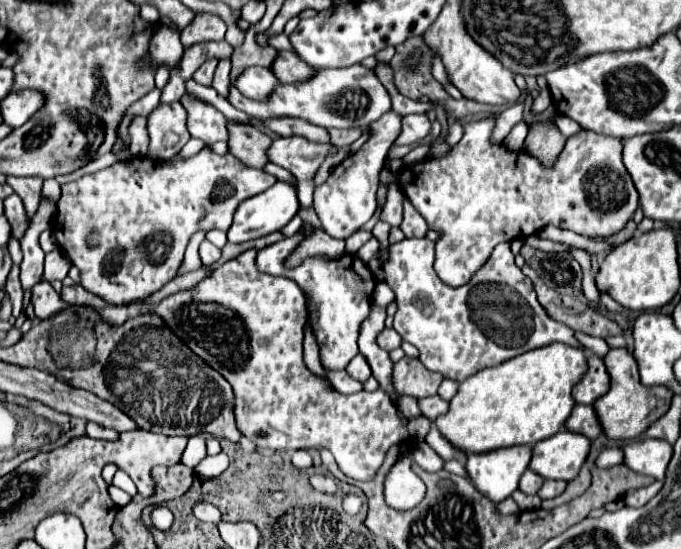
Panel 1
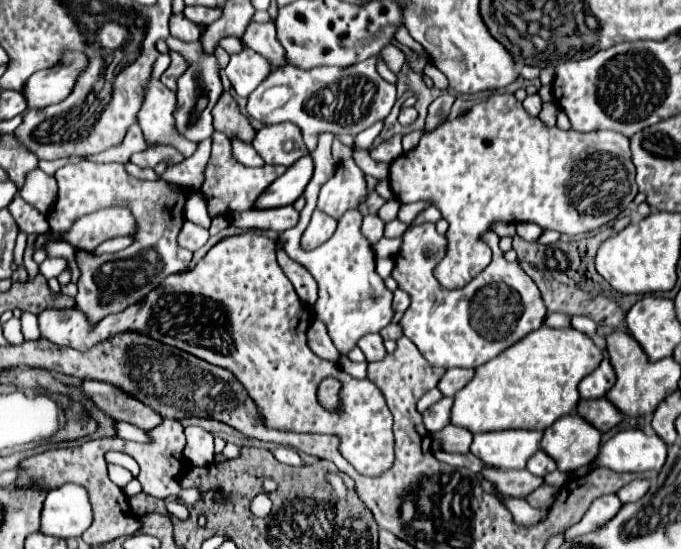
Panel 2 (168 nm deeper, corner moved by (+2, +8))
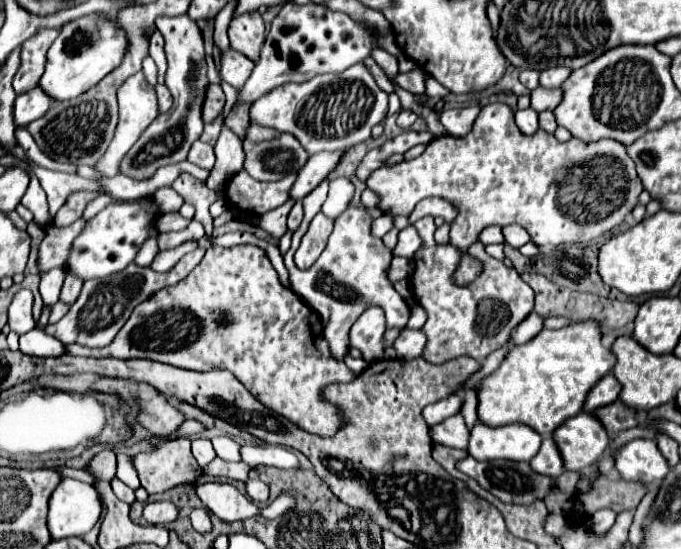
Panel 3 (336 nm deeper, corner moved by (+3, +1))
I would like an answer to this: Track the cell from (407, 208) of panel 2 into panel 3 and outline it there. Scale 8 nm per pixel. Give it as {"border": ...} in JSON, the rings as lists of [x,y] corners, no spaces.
{"border":[[[427,197],[417,203],[417,207],[409,215],[409,219],[411,219],[411,223],[415,223],[415,219],[421,219],[423,215],[433,215],[433,217],[439,215],[445,219],[445,223],[453,223],[457,217],[457,207],[441,197]]]}

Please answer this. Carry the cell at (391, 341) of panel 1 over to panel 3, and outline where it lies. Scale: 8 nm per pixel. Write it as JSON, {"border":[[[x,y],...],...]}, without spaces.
{"border":[[[405,329],[399,339],[395,341],[395,351],[397,351],[397,359],[405,359],[405,361],[411,361],[411,359],[419,359],[423,357],[423,351],[425,351],[425,343],[427,343],[427,337],[423,331],[417,331],[417,329]]]}

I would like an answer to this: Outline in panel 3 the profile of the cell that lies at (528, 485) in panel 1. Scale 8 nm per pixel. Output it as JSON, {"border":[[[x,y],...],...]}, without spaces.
{"border":[[[553,437],[543,439],[543,445],[539,449],[539,453],[531,459],[531,467],[535,471],[539,471],[541,475],[551,475],[553,479],[557,479],[563,471],[561,471],[561,453],[557,449],[557,443],[553,441]]]}

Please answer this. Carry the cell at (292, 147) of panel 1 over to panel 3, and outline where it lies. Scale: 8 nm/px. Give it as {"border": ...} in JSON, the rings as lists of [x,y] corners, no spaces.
{"border":[[[249,123],[243,139],[243,151],[245,151],[245,163],[243,171],[247,171],[257,181],[279,181],[289,173],[297,173],[309,159],[309,153],[301,147],[301,143],[287,133],[279,133],[269,127],[261,127],[257,123]]]}

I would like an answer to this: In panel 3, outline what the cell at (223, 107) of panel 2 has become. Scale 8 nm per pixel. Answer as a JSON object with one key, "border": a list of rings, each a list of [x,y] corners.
{"border":[[[207,85],[205,101],[203,101],[203,109],[201,109],[203,123],[211,123],[223,111],[223,105],[225,105],[225,95],[223,95],[221,87],[219,85]]]}

